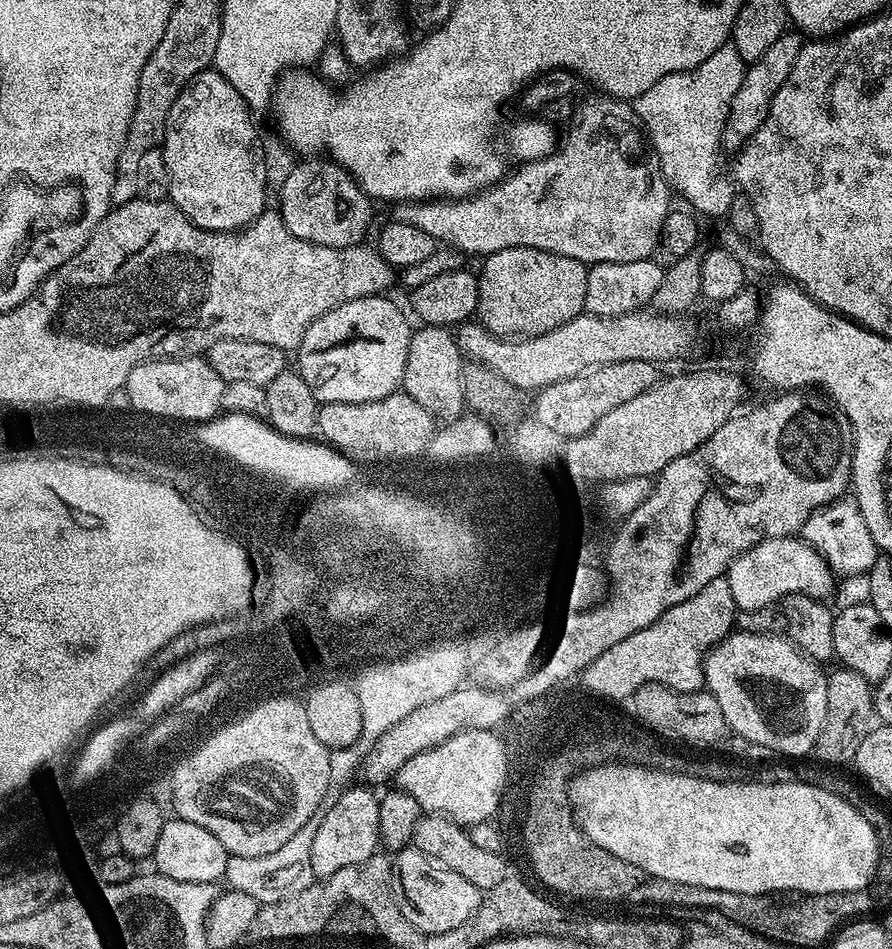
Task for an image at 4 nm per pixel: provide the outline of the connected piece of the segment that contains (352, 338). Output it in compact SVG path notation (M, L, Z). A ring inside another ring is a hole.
M387 295L367 296L331 308L302 338L298 371L320 404L365 404L386 399L403 385L406 354L414 331L404 312Z

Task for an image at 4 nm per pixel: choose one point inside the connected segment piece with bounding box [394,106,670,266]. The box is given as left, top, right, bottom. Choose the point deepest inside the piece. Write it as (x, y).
(600, 197)

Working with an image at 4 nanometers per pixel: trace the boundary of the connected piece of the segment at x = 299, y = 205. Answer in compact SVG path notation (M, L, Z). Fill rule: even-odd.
M304 158L288 172L284 185L280 188L280 205L278 211L286 222L286 230L302 242L314 242L318 246L349 248L361 243L368 232L368 223L372 220L373 201L360 188L358 181L348 173L341 164L331 158Z

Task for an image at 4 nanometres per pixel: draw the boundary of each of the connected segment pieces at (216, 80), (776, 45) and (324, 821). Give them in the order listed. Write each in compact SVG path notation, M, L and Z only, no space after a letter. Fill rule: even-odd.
M215 70L197 74L170 106L162 141L168 171L166 196L194 226L211 232L239 232L265 212L268 164L252 119L254 113L242 94Z
M799 31L783 32L770 46L770 50L766 50L766 54L762 54L762 58L751 61L745 67L742 86L738 90L738 94L734 94L732 111L728 113L728 121L724 127L723 147L725 149L743 148L745 140L760 129L770 110L770 102L774 98L774 94L778 94L782 82L786 82L786 78L790 78L790 70L794 70L794 62L800 53L801 43L802 36Z
M346 787L337 800L327 805L328 813L326 813L326 808L323 815L319 817L320 825L318 825L318 820L315 825L316 833L312 836L312 845L309 846L308 852L306 848L306 859L312 865L313 877L325 878L342 870L343 867L364 864L378 852L380 844L378 806L380 802L377 793L372 793L375 791L371 787L363 787Z

